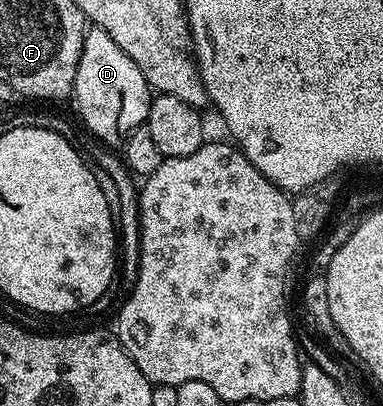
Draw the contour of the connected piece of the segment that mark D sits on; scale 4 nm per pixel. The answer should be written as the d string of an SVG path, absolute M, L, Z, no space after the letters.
M96 27L85 34L83 55L75 75L71 94L77 100L77 113L81 121L101 141L120 146L130 133L146 124L149 119L151 90L139 66L107 35L107 31Z

